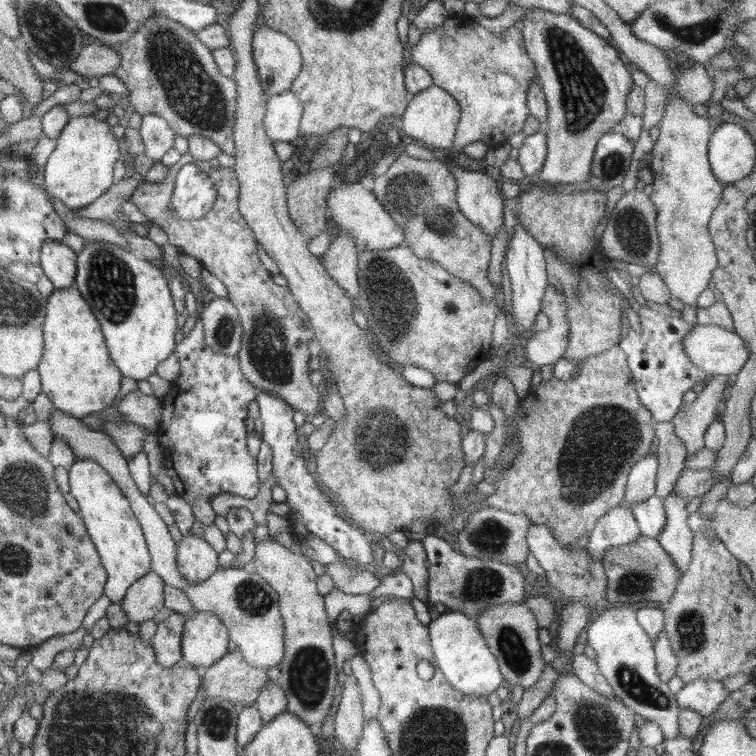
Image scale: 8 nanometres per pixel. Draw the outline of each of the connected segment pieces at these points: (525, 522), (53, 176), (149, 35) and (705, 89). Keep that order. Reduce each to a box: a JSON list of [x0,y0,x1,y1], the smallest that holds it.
[[455,506,532,568],[41,105,121,211],[94,15,236,156],[676,62,714,105]]

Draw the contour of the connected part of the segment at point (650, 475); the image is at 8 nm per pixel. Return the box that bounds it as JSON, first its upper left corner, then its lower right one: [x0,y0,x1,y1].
[622,454,659,508]

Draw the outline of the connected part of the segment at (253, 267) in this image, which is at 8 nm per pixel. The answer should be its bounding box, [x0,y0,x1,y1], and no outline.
[131,155,322,416]

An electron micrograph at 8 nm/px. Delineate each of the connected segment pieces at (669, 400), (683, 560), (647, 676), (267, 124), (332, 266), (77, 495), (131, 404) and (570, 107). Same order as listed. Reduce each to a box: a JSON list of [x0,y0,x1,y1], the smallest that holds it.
[[619,300,711,422],[659,492,693,573],[587,605,679,739],[263,91,302,143],[323,232,361,300],[70,460,151,603],[115,389,162,432],[522,8,632,185]]

